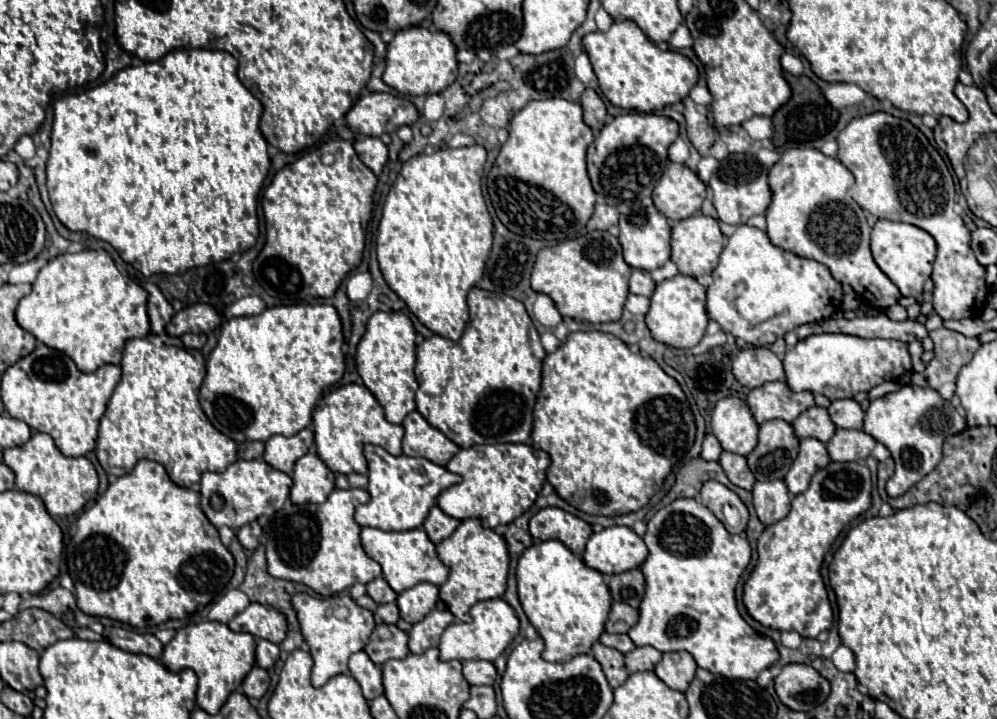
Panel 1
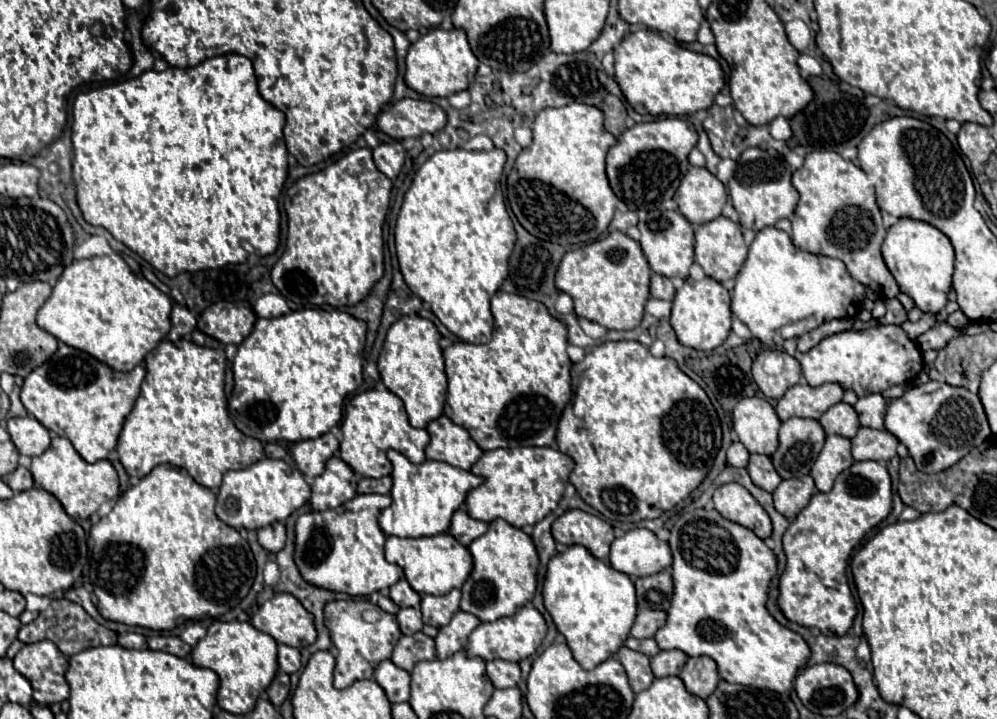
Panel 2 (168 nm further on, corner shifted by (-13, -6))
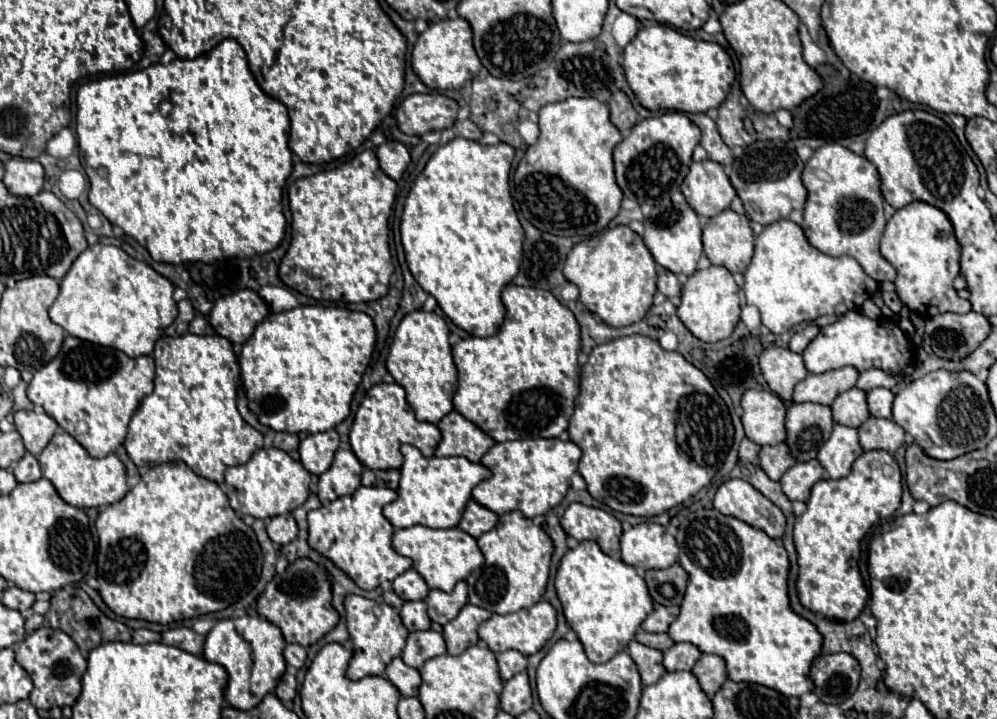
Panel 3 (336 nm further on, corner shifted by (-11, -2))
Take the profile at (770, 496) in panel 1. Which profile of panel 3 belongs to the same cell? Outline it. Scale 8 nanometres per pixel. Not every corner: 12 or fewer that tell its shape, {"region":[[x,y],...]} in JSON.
{"region":[[819,461],[793,465],[781,477],[789,501],[807,501],[825,477]]}

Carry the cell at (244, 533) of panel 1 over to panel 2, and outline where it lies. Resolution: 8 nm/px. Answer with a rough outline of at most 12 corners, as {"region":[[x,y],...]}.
{"region":[[283,523],[257,531],[261,547],[281,551],[287,531]]}

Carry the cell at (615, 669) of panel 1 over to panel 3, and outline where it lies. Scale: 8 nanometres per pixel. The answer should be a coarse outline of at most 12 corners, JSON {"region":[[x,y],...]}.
{"region":[[637,641],[627,653],[637,663],[643,685],[653,685],[665,673],[661,651]]}

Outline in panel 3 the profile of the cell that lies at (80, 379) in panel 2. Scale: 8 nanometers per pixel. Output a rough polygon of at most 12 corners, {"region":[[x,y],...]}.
{"region":[[69,335],[27,397],[91,457],[123,443],[151,357]]}

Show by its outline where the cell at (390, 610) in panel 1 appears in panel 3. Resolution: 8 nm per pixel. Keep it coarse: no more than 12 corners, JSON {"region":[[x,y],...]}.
{"region":[[425,601],[403,603],[407,631],[429,629]]}

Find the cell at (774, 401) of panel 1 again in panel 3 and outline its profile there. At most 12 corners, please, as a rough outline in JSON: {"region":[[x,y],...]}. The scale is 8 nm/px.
{"region":[[853,367],[807,375],[797,383],[793,403],[831,405],[851,389]]}

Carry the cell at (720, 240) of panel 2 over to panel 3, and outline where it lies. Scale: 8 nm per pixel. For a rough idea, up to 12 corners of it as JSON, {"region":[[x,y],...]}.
{"region":[[721,211],[703,231],[713,265],[743,273],[753,257],[749,219]]}

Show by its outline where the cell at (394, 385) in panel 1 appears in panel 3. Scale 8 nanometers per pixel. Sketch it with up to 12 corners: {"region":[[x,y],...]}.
{"region":[[413,311],[385,365],[417,421],[453,411],[447,323]]}

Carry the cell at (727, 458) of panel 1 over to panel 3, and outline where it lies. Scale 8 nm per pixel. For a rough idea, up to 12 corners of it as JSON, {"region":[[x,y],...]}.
{"region":[[785,443],[765,445],[759,467],[771,481],[793,467]]}

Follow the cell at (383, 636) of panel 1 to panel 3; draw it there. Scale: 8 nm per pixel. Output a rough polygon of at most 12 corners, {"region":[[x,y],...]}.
{"region":[[413,631],[401,653],[405,665],[419,669],[443,655],[437,631]]}

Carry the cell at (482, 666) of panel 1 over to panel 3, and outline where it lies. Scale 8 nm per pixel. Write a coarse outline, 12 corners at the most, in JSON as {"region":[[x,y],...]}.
{"region":[[519,651],[497,653],[501,679],[525,671],[527,657]]}

